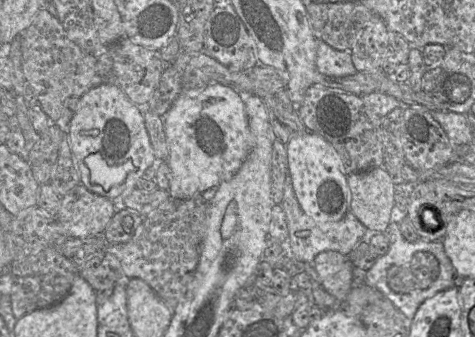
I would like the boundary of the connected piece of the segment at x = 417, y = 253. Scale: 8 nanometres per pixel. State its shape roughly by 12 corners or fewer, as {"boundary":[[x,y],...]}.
{"boundary":[[389,223],[389,249],[366,271],[412,320],[454,285],[442,240],[409,242]]}

